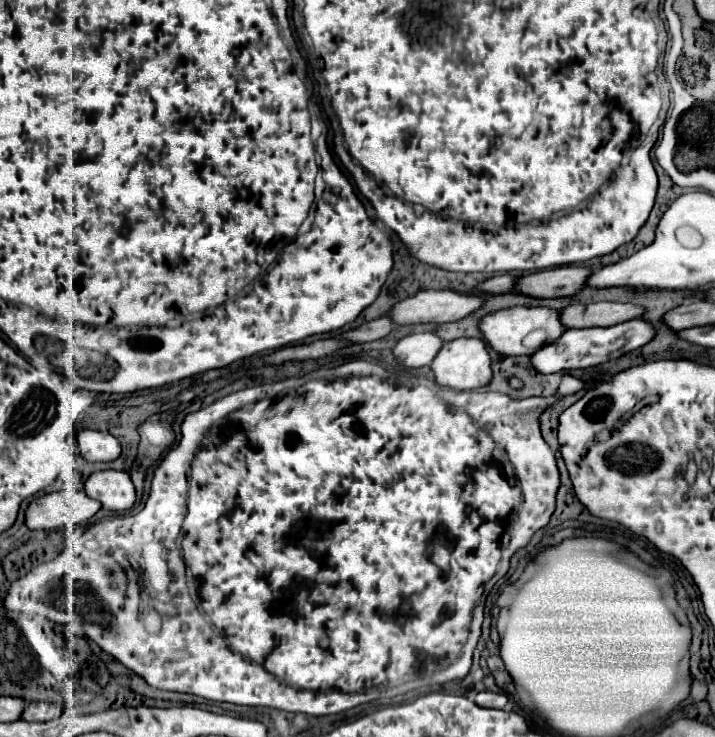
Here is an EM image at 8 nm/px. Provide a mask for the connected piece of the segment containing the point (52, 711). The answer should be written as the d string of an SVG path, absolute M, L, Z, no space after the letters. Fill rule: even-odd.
M32 701L32 703L28 703L28 707L24 709L22 719L24 719L24 721L48 721L48 719L54 719L56 715L60 715L60 713L62 713L62 707L60 707L60 705Z

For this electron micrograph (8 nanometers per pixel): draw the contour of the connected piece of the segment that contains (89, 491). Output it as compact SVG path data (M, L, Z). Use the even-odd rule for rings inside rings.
M116 469L96 471L86 479L84 487L86 487L86 495L98 499L102 503L102 509L106 511L122 513L130 509L136 499L128 471L116 471Z

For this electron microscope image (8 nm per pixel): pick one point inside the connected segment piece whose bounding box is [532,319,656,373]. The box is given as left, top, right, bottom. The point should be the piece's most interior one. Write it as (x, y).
(578, 348)

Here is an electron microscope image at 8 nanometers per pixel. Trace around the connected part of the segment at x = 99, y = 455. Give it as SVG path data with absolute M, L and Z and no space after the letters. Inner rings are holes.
M80 431L78 433L78 450L86 461L114 461L120 455L120 443L114 435L102 431Z

